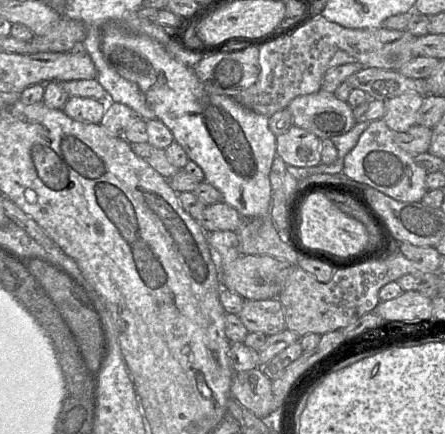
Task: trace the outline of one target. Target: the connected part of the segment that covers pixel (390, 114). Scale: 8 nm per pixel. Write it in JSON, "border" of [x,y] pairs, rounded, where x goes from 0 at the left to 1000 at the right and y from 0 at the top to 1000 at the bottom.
{"border":[[[917,212],[865,233],[865,265],[858,272],[885,304],[910,304],[937,283],[937,260],[951,224],[935,212]]]}

